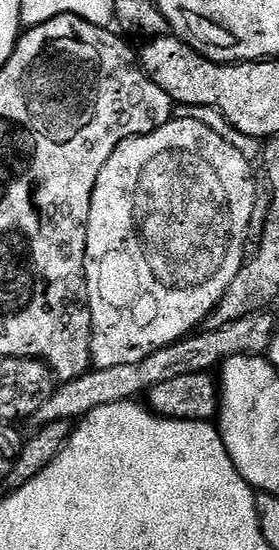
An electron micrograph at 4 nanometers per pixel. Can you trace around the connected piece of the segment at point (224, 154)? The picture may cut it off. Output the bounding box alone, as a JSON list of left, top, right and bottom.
[86,116,254,368]

